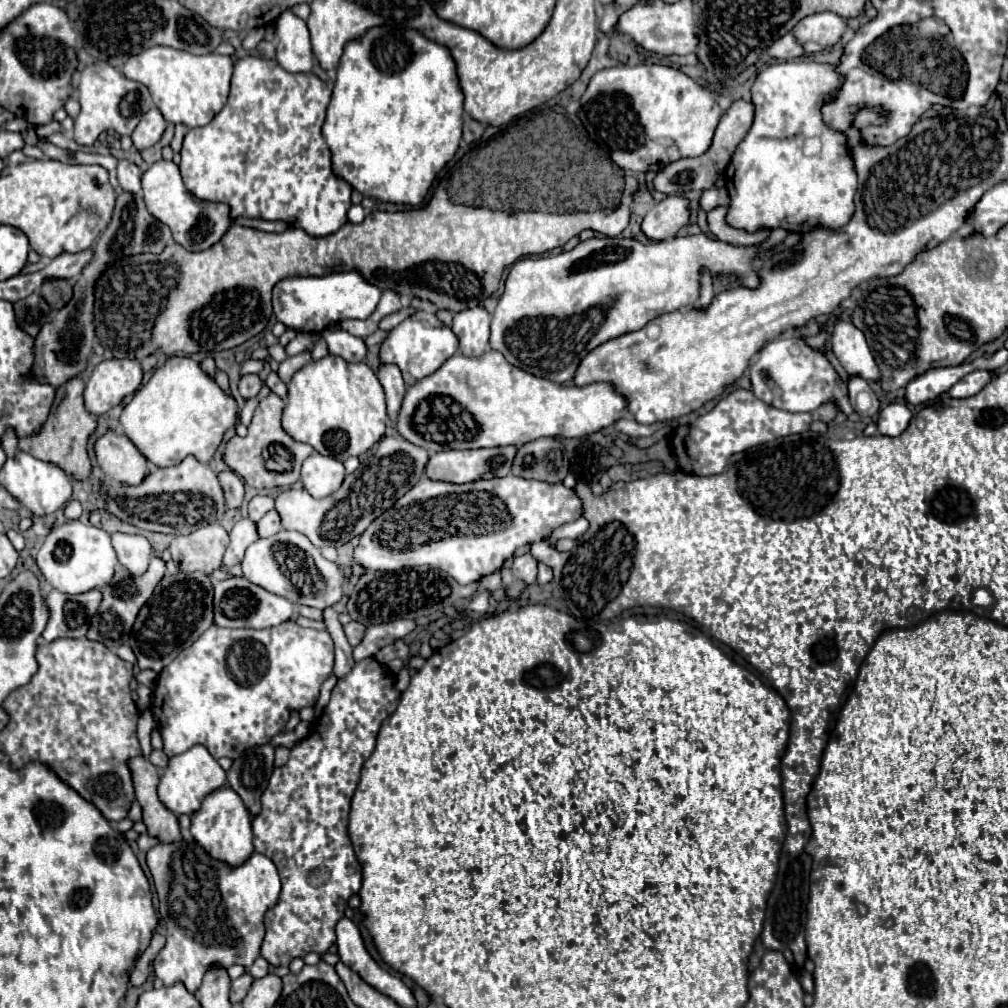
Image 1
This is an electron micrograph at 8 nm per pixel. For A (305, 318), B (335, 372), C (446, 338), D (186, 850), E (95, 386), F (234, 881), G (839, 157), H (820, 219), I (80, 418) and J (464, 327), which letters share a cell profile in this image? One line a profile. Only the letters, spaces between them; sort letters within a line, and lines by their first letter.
A
B
C
D F
E
G H
I
J

